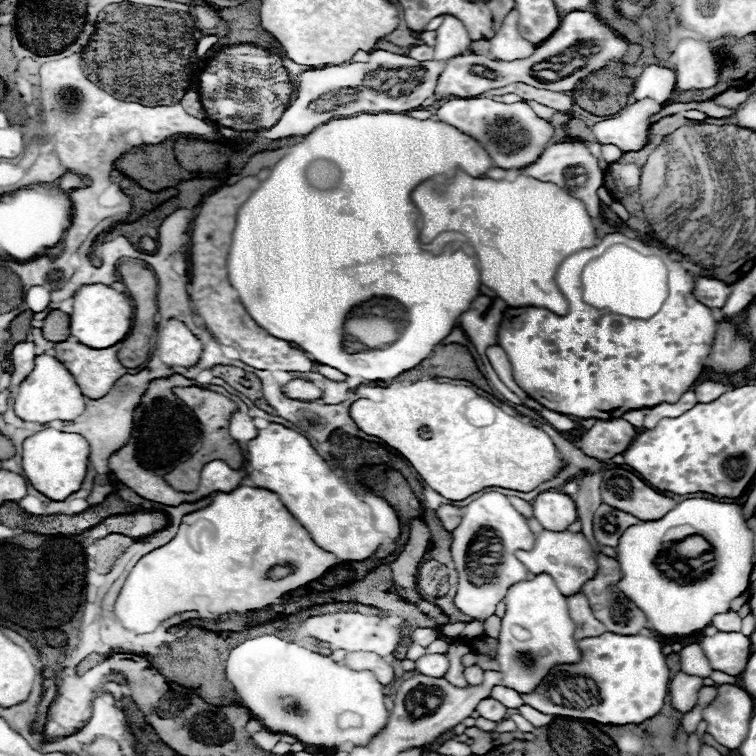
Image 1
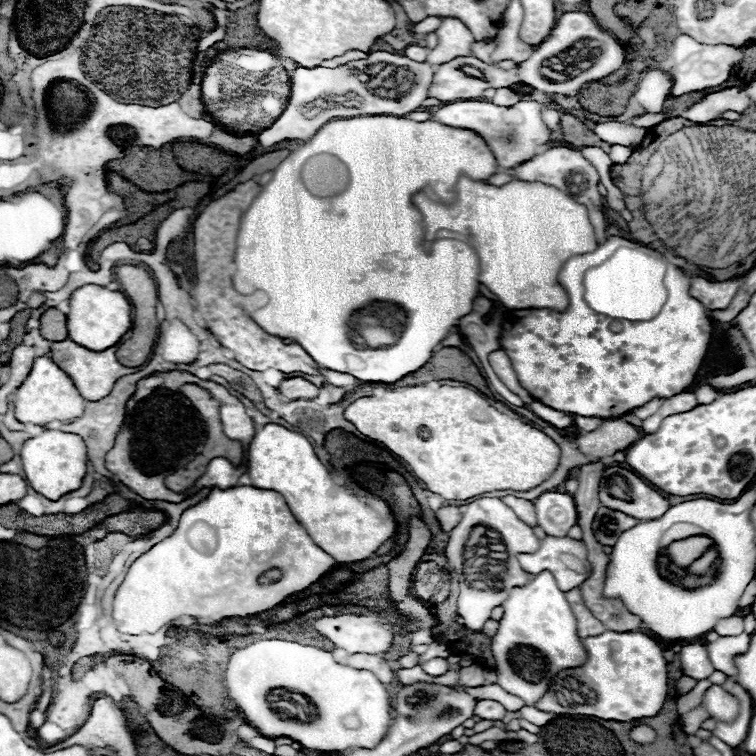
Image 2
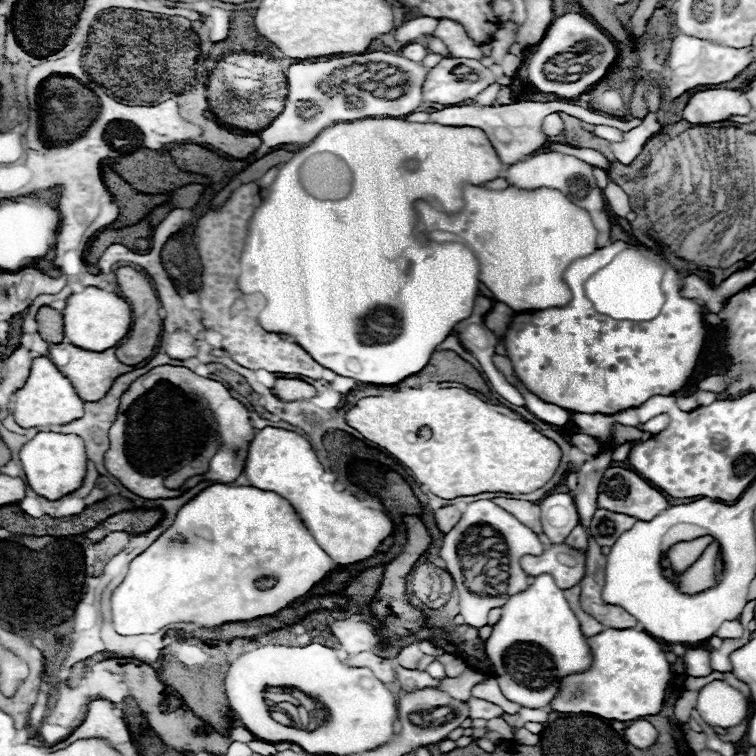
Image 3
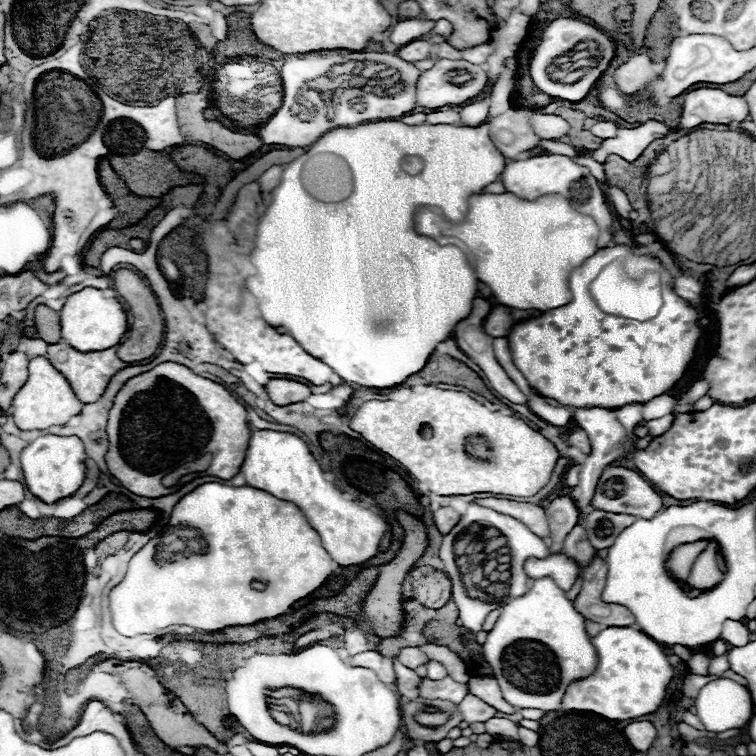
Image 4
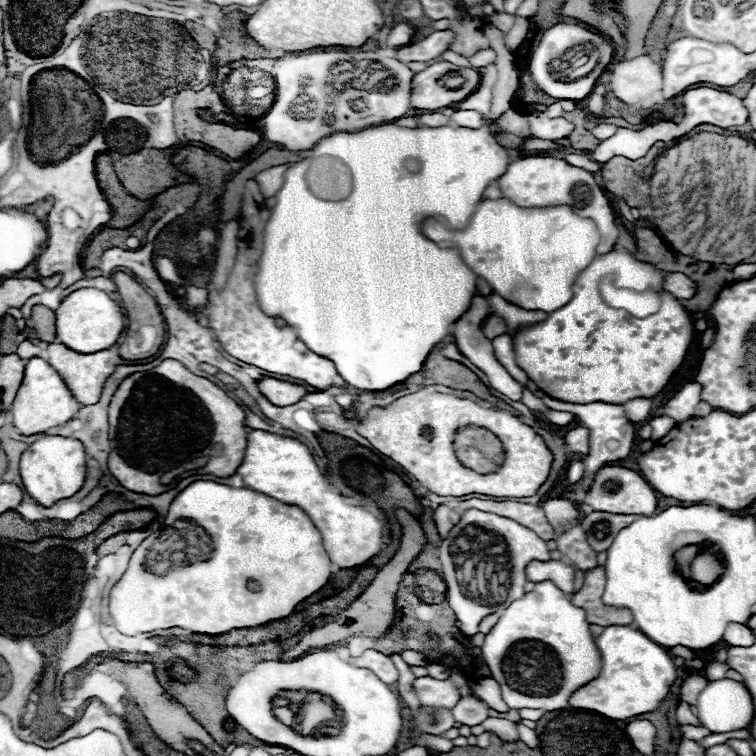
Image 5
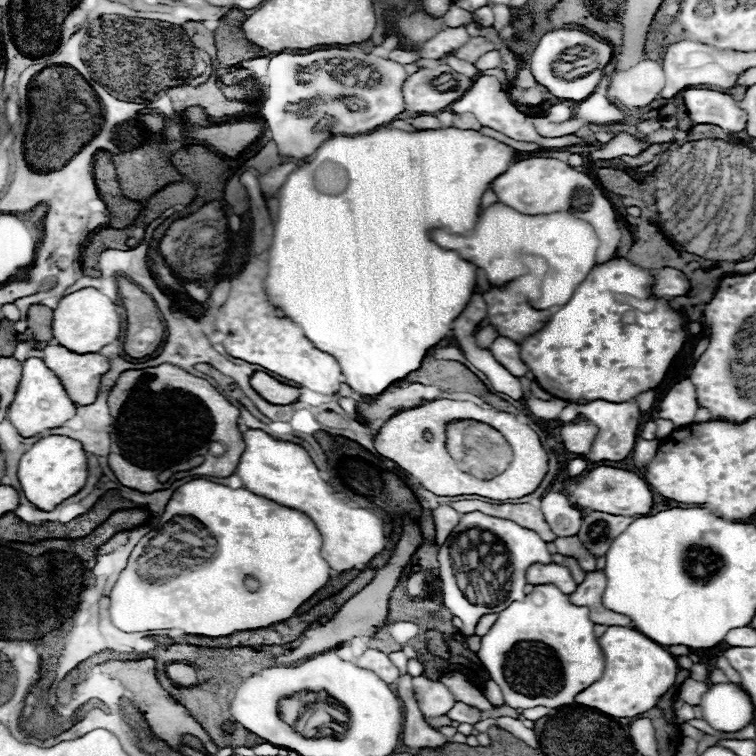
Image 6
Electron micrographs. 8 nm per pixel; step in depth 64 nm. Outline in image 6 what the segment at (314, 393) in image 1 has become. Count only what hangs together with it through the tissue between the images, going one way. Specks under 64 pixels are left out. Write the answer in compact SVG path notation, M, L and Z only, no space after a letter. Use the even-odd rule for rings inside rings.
M256 370L256 372L250 376L250 386L252 386L266 402L278 404L278 406L296 402L296 400L298 400L298 394L300 394L298 388L288 386L288 384L282 384L282 382L274 380L272 376L268 376L266 372L260 372L260 370Z

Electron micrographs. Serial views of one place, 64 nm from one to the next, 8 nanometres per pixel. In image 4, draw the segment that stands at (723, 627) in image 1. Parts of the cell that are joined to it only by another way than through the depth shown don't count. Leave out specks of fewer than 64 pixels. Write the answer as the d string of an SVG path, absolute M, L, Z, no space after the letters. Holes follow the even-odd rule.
M726 620L720 638L728 642L730 646L746 646L750 642L750 636L752 632L746 628L746 624L736 622L736 620Z

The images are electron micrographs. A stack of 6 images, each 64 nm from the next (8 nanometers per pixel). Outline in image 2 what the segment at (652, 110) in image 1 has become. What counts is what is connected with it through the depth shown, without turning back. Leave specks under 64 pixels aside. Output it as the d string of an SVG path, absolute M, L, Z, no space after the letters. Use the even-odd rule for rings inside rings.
M602 122L594 126L594 134L608 144L634 144L644 138L644 128L624 126L622 122Z

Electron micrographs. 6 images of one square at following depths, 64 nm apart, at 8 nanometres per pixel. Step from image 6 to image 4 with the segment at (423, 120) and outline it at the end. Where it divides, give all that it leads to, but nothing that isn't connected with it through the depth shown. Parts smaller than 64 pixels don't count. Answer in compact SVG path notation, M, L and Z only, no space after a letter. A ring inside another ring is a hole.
M430 112L426 114L428 124L456 124L460 120L458 112Z

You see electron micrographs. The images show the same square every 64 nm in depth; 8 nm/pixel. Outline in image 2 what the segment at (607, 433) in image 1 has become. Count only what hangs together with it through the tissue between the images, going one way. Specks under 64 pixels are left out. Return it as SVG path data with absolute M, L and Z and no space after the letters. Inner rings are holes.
M608 420L606 424L602 424L602 428L580 434L576 438L576 446L590 460L600 460L612 456L618 450L626 450L640 436L640 430L632 424L624 420Z

